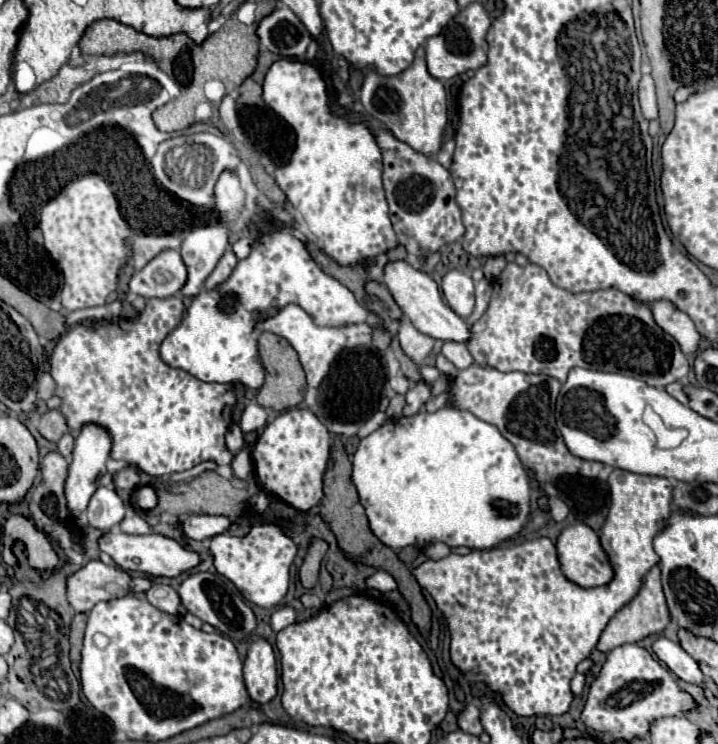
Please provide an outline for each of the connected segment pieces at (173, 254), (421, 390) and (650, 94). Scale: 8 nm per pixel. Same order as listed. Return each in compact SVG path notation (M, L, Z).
M177 250L159 252L149 264L133 274L129 290L143 298L175 296L187 280L187 268Z
M421 380L419 384L415 384L407 394L405 394L405 408L403 408L403 416L415 416L419 410L423 410L425 402L431 398L431 388Z
M645 74L639 82L639 102L641 102L641 112L647 120L657 118L657 98L655 98L655 84L649 74Z

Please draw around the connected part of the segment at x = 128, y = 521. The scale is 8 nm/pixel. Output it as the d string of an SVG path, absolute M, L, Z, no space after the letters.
M129 512L129 514L123 518L121 530L123 530L125 534L149 534L149 532L151 532L149 524L147 524L137 512Z

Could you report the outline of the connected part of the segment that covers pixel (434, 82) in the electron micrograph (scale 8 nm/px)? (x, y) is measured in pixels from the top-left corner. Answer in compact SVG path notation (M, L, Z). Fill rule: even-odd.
M417 48L413 64L397 76L381 76L375 70L369 70L361 88L361 104L367 116L383 122L395 138L409 144L417 152L431 156L441 148L441 136L447 124L445 90L443 84L429 74L423 48Z

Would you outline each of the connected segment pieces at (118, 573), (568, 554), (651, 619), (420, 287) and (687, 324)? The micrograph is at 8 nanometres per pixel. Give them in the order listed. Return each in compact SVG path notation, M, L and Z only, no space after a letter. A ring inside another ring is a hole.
M93 560L67 580L67 598L77 614L89 612L101 600L127 596L129 582L125 570Z
M577 522L573 526L567 526L557 542L557 558L559 558L559 564L561 564L561 572L567 580L575 582L577 586L583 586L583 588L593 588L593 586L605 586L611 578L613 578L613 570L609 566L609 560L607 560L607 554L603 552L601 544L599 544L599 536L583 522Z
M653 566L649 570L649 574L643 580L643 588L639 590L639 594L625 604L607 624L607 628L603 630L599 642L597 642L597 650L601 652L609 652L613 648L617 648L619 644L625 642L639 642L647 636L653 634L661 634L665 630L665 626L669 624L669 610L665 604L665 596L663 596L663 588L661 588L661 580L659 580L659 566Z
M401 260L401 262L387 262L383 280L385 280L389 292L393 294L395 302L401 306L403 314L413 322L413 326L419 332L423 332L431 338L437 338L437 340L455 340L455 342L467 342L469 340L469 326L463 322L463 318L459 318L443 302L439 288L429 274L425 274L419 268L413 268L405 260Z
M659 300L659 302L651 302L649 304L651 312L653 312L653 318L655 322L669 334L677 340L677 344L681 346L681 350L689 356L689 354L695 354L699 350L699 342L701 342L701 336L693 324L693 320L677 310L673 304L665 302L665 300Z

